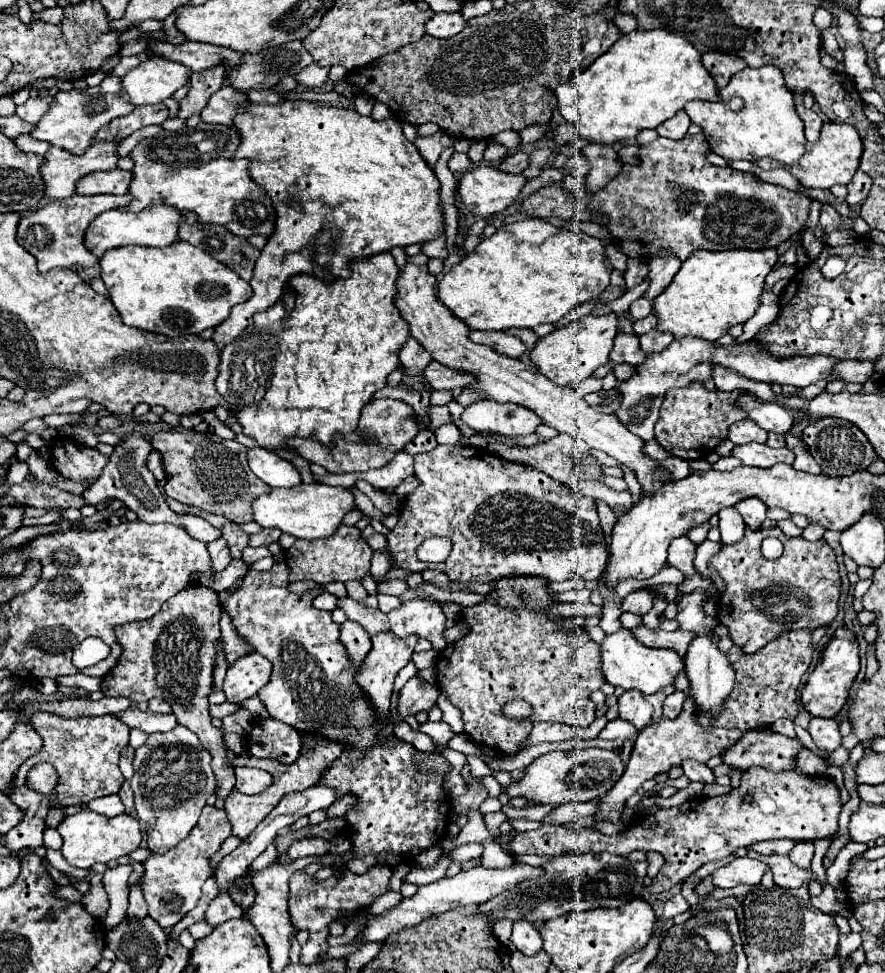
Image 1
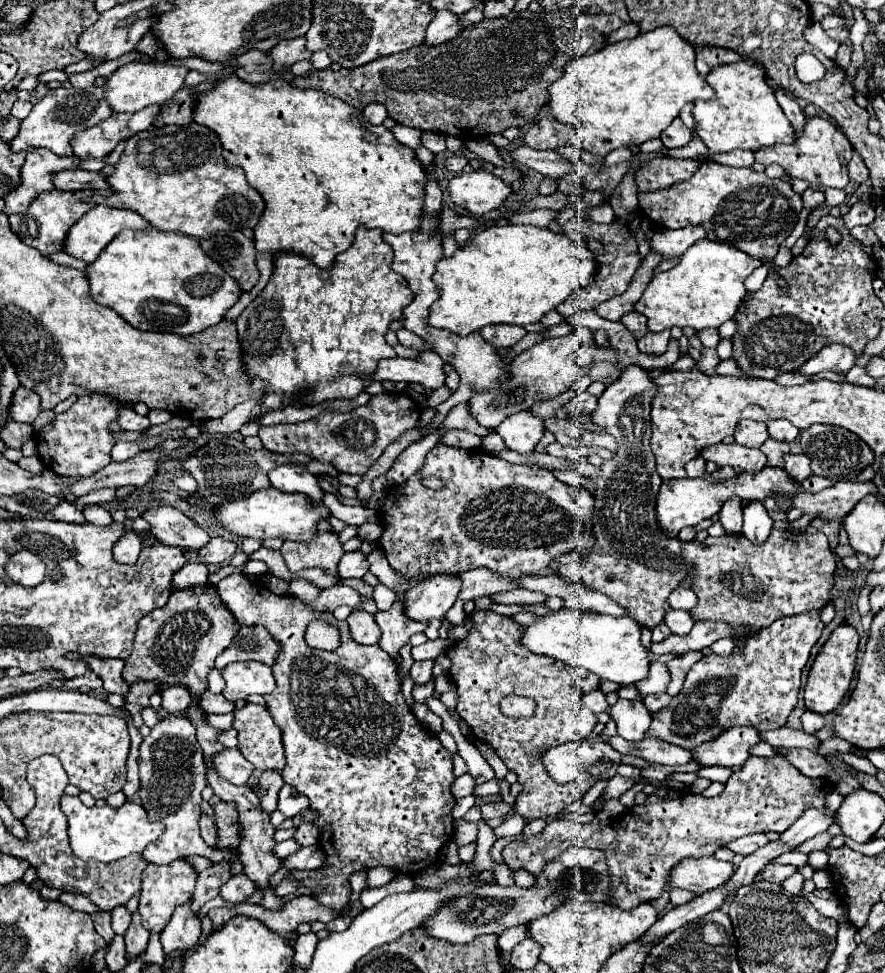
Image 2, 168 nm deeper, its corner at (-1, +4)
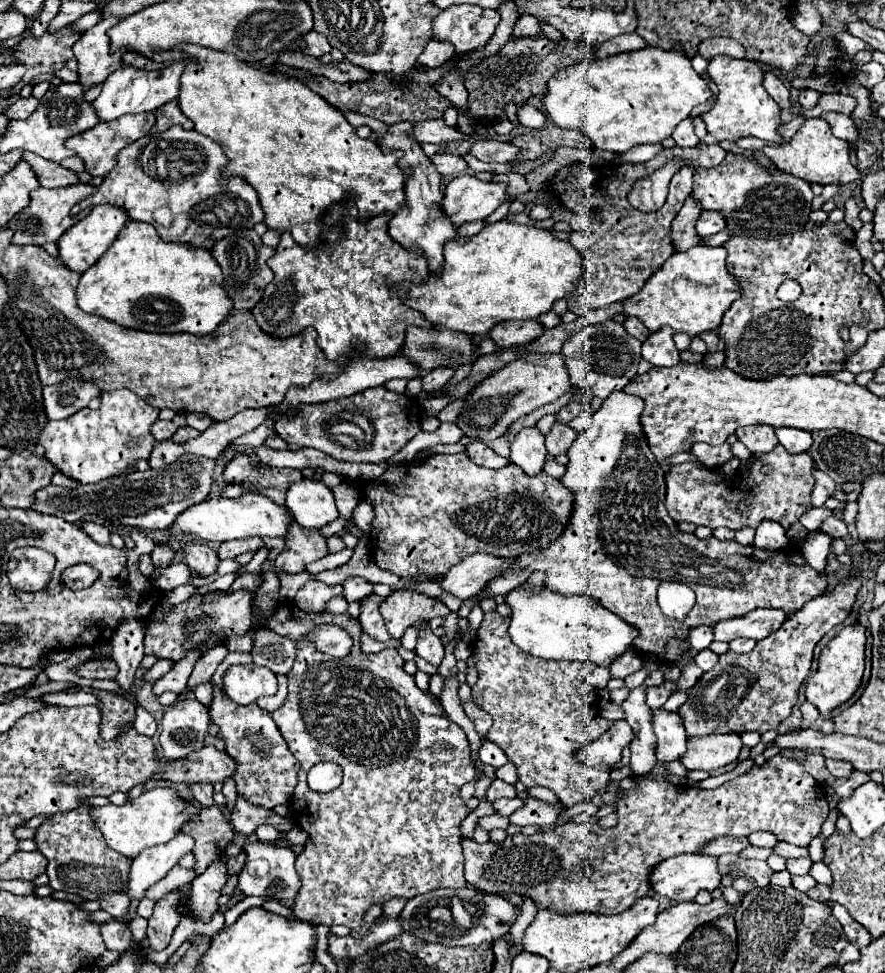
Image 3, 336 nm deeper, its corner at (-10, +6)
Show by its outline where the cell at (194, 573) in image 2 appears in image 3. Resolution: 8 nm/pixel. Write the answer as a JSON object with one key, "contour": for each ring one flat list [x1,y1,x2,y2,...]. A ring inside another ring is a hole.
{"contour":[[170,564,168,568,156,568,148,578,154,586,164,588,164,590,172,590,180,584,186,584,194,574,190,572,190,568,186,564]]}

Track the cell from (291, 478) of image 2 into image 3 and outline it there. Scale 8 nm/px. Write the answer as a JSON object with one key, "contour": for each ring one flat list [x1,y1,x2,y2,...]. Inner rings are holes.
{"contour":[[300,480,298,484,292,484,286,508,302,528,320,530,338,518,338,508,330,488,318,480]]}

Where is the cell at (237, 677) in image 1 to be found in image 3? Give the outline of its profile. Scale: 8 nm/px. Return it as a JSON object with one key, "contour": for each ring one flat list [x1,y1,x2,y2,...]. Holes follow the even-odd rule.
{"contour":[[256,664,230,666,222,680,226,694,236,704,252,704,258,698,276,692,276,674,268,668,258,668]]}

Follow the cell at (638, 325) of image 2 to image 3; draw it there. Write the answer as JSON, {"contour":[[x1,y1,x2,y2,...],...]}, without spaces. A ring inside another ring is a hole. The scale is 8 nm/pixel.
{"contour":[[626,318,624,328,626,328,626,332,628,332,630,336,638,338,640,342,644,342,644,340,650,336,650,330,648,330,642,322,638,322,638,320,634,320,634,318]]}

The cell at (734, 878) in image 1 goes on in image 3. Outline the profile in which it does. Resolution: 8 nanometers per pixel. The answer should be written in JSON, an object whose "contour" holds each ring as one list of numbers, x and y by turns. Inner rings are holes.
{"contour":[[680,854,658,862,650,872,652,892,674,902,690,902,700,890,712,892,720,884,716,858]]}

